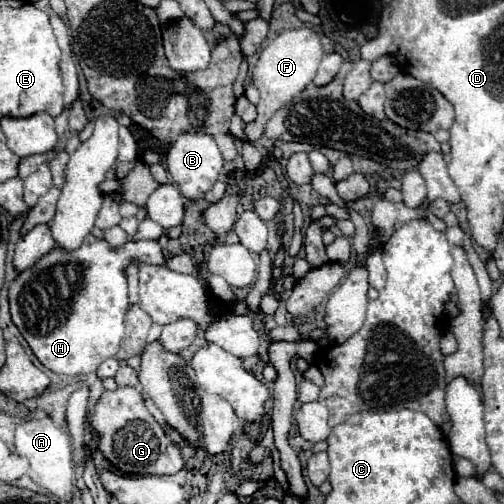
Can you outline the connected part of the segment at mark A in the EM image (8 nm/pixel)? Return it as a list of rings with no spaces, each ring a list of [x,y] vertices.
[[[33,418],[17,426],[15,448],[17,454],[25,456],[31,466],[21,478],[9,485],[43,494],[45,498],[55,498],[57,502],[61,498],[71,498],[71,492],[75,488],[75,464],[71,458],[71,436],[67,432],[59,430],[51,418]]]

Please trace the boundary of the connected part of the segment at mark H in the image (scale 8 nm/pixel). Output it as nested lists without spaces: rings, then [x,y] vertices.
[[[89,234],[77,250],[53,248],[53,250],[51,250],[47,256],[43,256],[35,266],[31,266],[31,268],[19,272],[19,276],[17,276],[17,278],[13,280],[13,284],[9,286],[11,318],[13,318],[13,324],[19,328],[21,336],[23,336],[23,338],[27,340],[27,344],[31,346],[33,354],[37,356],[37,360],[39,360],[45,368],[49,368],[49,370],[53,370],[53,372],[57,372],[57,374],[65,374],[65,376],[95,374],[97,368],[99,368],[99,364],[101,364],[103,360],[113,358],[113,356],[117,354],[119,344],[121,344],[121,340],[123,340],[123,336],[125,336],[125,312],[127,312],[127,308],[129,308],[129,298],[127,298],[127,274],[125,274],[125,270],[127,270],[127,266],[129,266],[131,262],[135,262],[135,264],[163,264],[163,262],[165,262],[165,256],[163,256],[163,250],[161,250],[161,246],[157,244],[157,240],[127,240],[123,246],[113,248],[113,246],[109,246],[103,238],[97,238],[97,236]]]

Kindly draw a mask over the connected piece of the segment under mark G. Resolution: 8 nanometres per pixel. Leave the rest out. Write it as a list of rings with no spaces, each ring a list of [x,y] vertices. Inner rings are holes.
[[[119,386],[113,392],[103,390],[101,398],[95,404],[91,426],[93,432],[99,436],[97,450],[123,474],[177,474],[183,468],[179,448],[165,436],[163,428],[149,414],[139,388]]]

